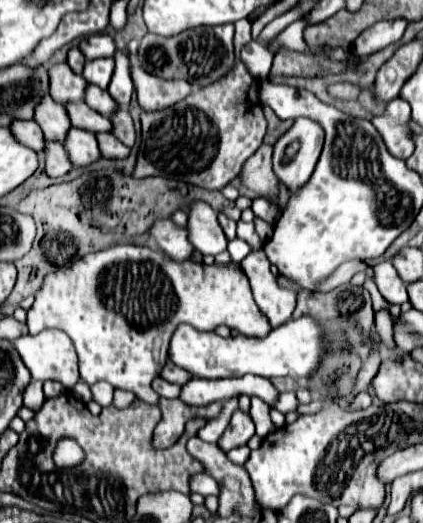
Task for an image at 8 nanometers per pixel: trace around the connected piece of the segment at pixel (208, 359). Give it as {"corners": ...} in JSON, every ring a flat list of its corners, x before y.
{"corners":[[310,317,290,319,288,323,272,329,266,337,246,337,246,335,230,335,220,337,214,331,202,333,194,329,192,325,180,325,170,341,170,359,186,369,194,377,204,379,224,379,224,377,242,377,246,373,262,375,262,377,286,377,286,375,298,375,308,377,316,371,322,355,324,355,324,343,322,343,322,329,320,325]]}

